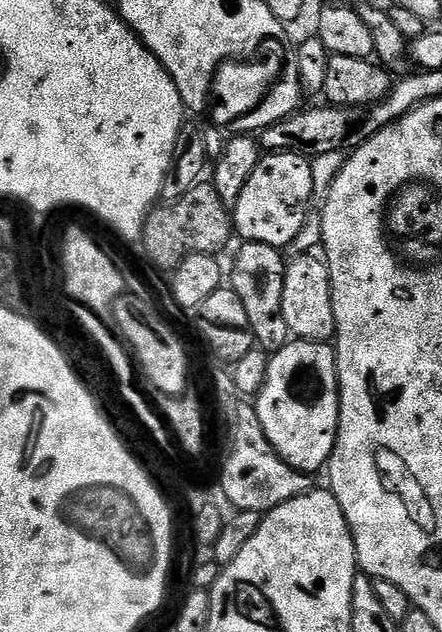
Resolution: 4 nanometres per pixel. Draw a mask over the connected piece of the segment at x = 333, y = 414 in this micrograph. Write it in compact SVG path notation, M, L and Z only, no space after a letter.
M292 339L283 345L282 348L274 349L269 356L269 370L265 374L265 382L261 386L258 396L254 397L255 413L259 415L259 421L263 427L265 438L273 446L273 450L280 456L286 464L293 466L299 472L315 474L318 468L326 469L328 467L331 455L335 449L335 439L339 433L339 375L335 369L335 350L323 342L313 340Z

